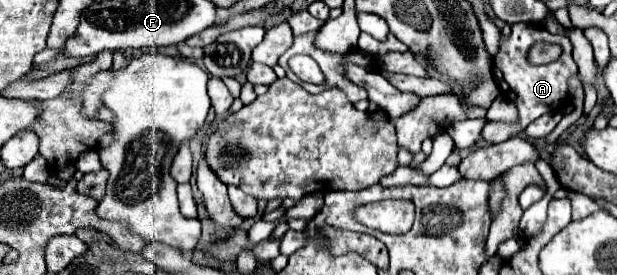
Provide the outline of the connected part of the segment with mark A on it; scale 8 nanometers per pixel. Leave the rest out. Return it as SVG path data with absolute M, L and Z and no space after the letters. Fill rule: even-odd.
M517 23L517 25L511 27L509 41L501 41L499 53L495 55L495 81L507 98L515 103L519 115L517 115L517 121L513 121L513 123L509 123L509 121L489 121L483 129L483 139L487 143L491 143L491 145L503 143L503 141L511 139L513 135L521 133L533 119L541 117L543 113L553 113L553 111L559 111L567 105L569 77L573 77L577 73L577 65L571 57L571 51L573 51L573 45L571 45L569 37L551 35L541 25ZM539 41L561 45L561 49L563 49L561 57L553 63L547 63L547 65L531 65L527 55L529 55L529 49Z

